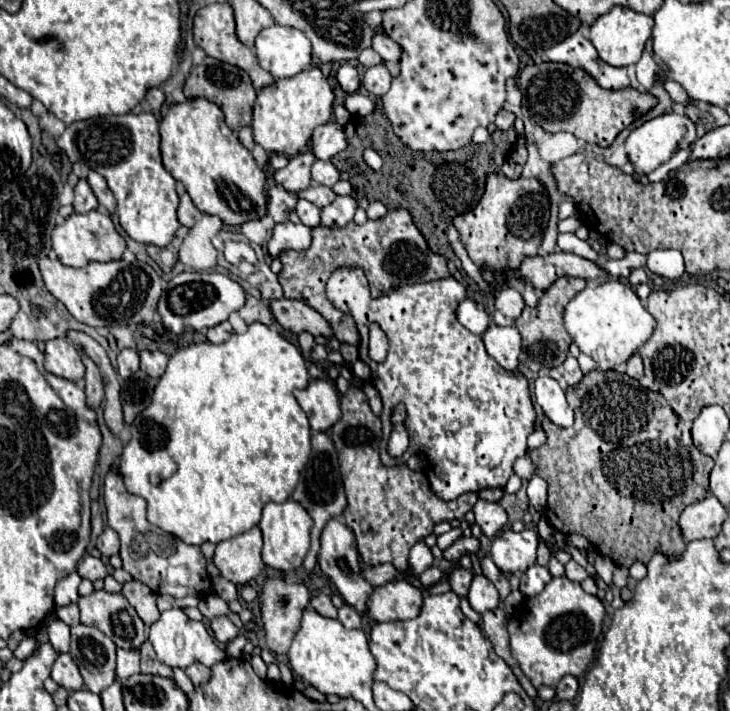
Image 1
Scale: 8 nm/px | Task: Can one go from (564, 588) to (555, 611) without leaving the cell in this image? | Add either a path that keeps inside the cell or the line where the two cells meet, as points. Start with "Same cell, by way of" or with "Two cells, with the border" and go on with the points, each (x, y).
Same cell, by way of (558, 598)

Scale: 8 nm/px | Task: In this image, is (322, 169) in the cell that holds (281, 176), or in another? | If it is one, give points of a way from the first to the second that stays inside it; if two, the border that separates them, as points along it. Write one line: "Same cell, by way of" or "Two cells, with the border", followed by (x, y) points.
Two cells, with the border (313, 182), (311, 176), (311, 166), (315, 163), (316, 159)

